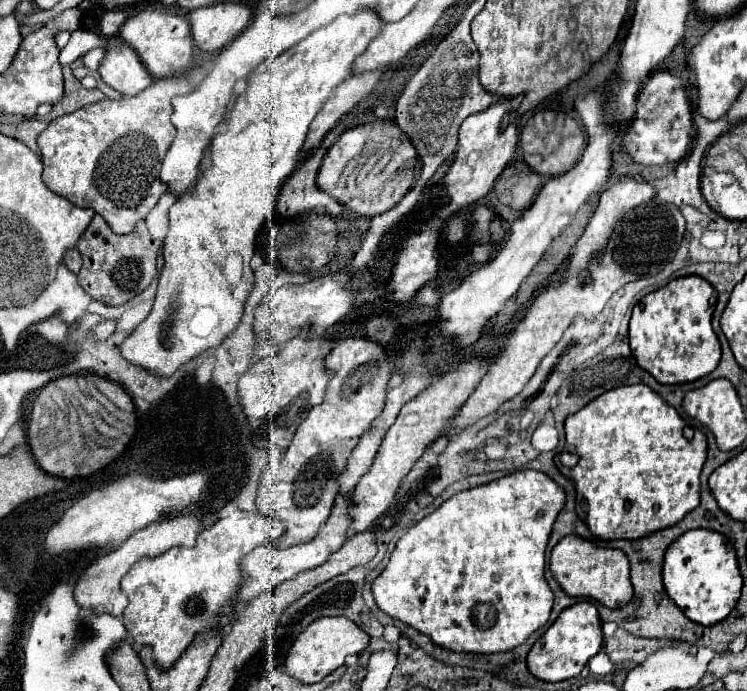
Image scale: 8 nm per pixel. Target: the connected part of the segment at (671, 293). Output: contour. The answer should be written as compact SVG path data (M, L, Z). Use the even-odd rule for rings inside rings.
M684 276L670 280L664 288L658 288L644 296L630 318L630 348L638 364L648 370L660 384L684 384L694 382L710 374L720 362L720 342L712 330L712 314L716 308L716 290L708 280L700 276Z

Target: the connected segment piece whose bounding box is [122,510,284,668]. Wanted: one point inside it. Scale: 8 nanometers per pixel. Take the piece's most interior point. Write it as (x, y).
(172, 597)

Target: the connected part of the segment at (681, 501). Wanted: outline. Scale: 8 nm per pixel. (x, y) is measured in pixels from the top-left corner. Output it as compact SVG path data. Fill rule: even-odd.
M646 384L620 386L594 398L582 410L566 418L566 448L580 454L574 468L566 468L556 458L560 472L576 484L576 512L592 534L602 540L644 538L652 532L678 524L700 504L700 472L706 462L708 440L696 430L692 440L684 436L684 418L658 392Z

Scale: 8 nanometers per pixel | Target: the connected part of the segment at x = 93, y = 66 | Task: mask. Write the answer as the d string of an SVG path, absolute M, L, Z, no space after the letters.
M94 48L94 50L88 50L84 56L82 56L82 62L88 70L98 70L100 62L104 58L104 50L102 48Z

